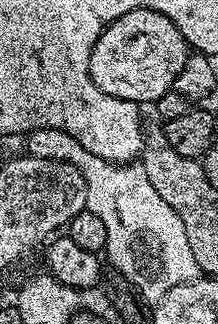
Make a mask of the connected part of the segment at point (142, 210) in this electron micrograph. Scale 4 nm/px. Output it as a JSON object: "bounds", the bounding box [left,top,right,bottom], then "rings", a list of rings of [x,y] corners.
{"bounds":[23,129,202,300],"rings":[[[35,129],[24,136],[23,143],[25,143],[24,150],[28,154],[70,163],[75,165],[75,169],[79,169],[79,173],[83,173],[87,185],[85,210],[95,213],[95,217],[100,217],[107,228],[104,254],[109,255],[111,267],[123,273],[144,300],[162,299],[164,295],[171,293],[171,289],[175,289],[175,285],[183,285],[193,279],[202,278],[195,257],[191,257],[191,244],[187,242],[187,229],[183,229],[183,221],[179,221],[175,209],[171,209],[171,205],[167,205],[167,201],[163,201],[163,197],[155,193],[155,185],[147,181],[144,167],[108,163],[103,157],[95,157],[95,153],[89,153],[83,145],[79,145],[79,141],[75,141],[75,137],[59,129]]]}

